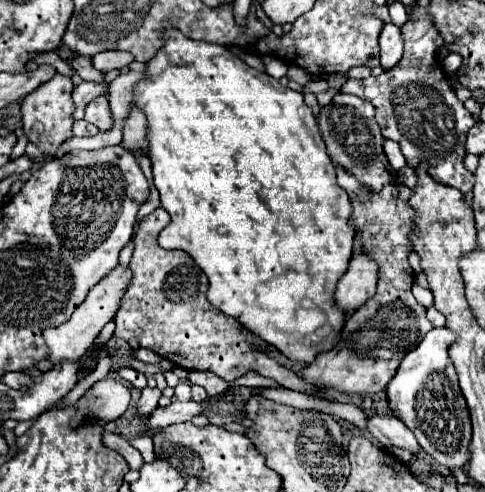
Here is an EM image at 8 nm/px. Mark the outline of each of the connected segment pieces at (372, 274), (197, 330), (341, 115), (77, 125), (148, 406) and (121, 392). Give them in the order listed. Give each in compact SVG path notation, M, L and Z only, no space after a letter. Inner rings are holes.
M368 253L352 255L346 275L340 279L336 289L336 303L352 315L362 303L366 303L376 293L378 267Z
M158 207L150 213L136 233L136 247L130 259L134 279L114 317L114 337L124 341L138 339L142 347L166 357L178 367L188 371L212 371L224 381L234 381L248 371L256 371L287 389L305 393L316 390L314 385L306 383L290 369L254 351L244 337L242 325L208 303L208 277L194 259L184 251L166 251L158 245L160 213L166 211Z
M336 93L332 97L332 101L320 109L316 119L318 119L318 129L326 143L332 163L336 163L344 171L352 173L372 193L376 193L384 185L396 181L396 171L390 167L390 163L384 155L384 147L382 147L384 137L374 119L374 107L368 101L364 101L356 95Z
M84 119L82 121L74 121L72 131L74 131L76 137L90 137L90 135L96 135L98 133L98 129L94 125L90 125L88 121L84 121Z
M146 387L141 392L141 397L135 408L139 416L149 415L156 407L161 397L161 391L157 388Z
M106 377L90 387L80 399L80 411L84 415L92 415L92 419L100 419L100 423L108 423L118 419L130 403L130 387L116 377Z

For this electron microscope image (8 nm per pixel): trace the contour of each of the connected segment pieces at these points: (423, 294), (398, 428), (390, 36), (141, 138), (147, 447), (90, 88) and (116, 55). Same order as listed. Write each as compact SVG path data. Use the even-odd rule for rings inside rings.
M414 283L414 285L412 285L412 293L414 293L414 297L416 297L424 307L430 307L430 305L432 305L432 301L434 301L434 299L432 299L432 293L430 293L430 291L426 291L426 288L424 287L420 287L418 283Z
M376 413L372 417L366 417L366 429L382 445L398 445L402 449L410 449L414 455L422 455L422 449L412 431L394 415Z
M386 23L378 41L380 41L380 67L388 71L396 67L396 63L402 59L404 43L402 43L400 29L392 23Z
M132 107L132 111L124 119L122 147L134 153L142 151L142 155L148 157L148 121L138 107Z
M149 435L137 436L131 441L131 445L140 451L145 463L152 463L156 459L153 440Z
M82 81L78 87L74 87L72 91L72 99L76 103L76 113L74 113L74 119L82 119L84 117L84 107L100 97L100 95L106 95L108 93L108 81L102 81L102 83L90 83L90 81Z
M102 51L102 53L96 53L92 57L92 63L98 71L102 73L108 73L108 71L114 71L114 69L126 69L130 63L132 63L132 55L128 55L128 51Z

